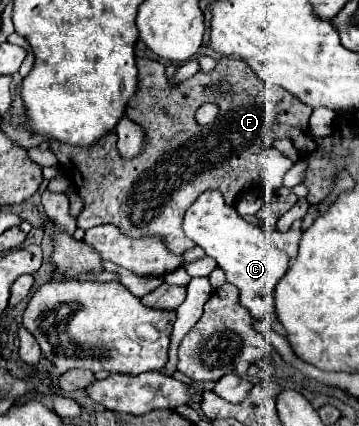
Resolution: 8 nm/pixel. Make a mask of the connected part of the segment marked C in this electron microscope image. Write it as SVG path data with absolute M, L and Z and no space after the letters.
M204 191L186 209L182 229L188 239L216 259L218 267L226 273L226 281L238 287L240 305L250 311L254 319L274 317L274 289L288 271L288 257L266 241L266 231L260 225L244 221L234 207L226 205L220 191Z

